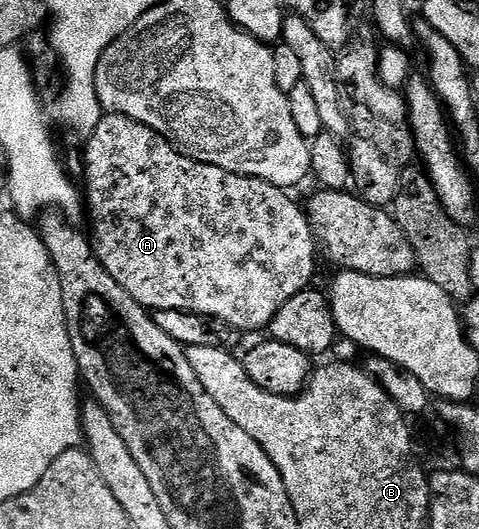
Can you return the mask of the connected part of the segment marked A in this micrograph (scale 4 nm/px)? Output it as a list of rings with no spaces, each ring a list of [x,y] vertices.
[[[105,113],[93,132],[88,134],[86,141],[89,141],[85,145],[85,181],[89,184],[87,217],[93,220],[92,247],[97,252],[99,263],[107,267],[107,275],[111,275],[111,279],[115,279],[115,283],[119,283],[119,287],[123,287],[123,291],[127,291],[127,295],[131,295],[131,299],[138,301],[144,309],[200,313],[202,317],[223,319],[239,331],[264,330],[273,322],[279,307],[283,307],[287,299],[299,295],[299,291],[308,289],[314,284],[313,272],[317,269],[317,257],[319,258],[317,238],[313,235],[308,212],[302,206],[300,209],[289,198],[290,194],[286,190],[254,177],[244,177],[238,173],[223,171],[223,167],[191,159],[172,141],[168,141],[151,127],[118,113]]]

